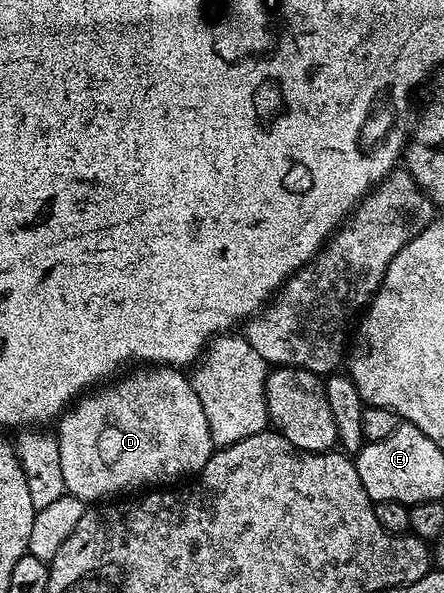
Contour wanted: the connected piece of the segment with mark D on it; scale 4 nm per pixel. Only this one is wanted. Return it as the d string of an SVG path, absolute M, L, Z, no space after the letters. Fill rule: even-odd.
M146 365L126 374L113 385L99 386L81 396L57 420L56 438L65 494L74 495L83 501L106 501L127 493L170 485L178 481L173 479L178 479L181 475L197 476L214 454L216 448L208 429L208 417L204 417L204 405L200 405L200 397L193 382L187 376L185 379L181 370Z

